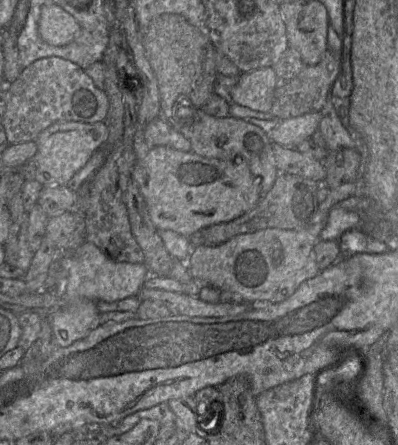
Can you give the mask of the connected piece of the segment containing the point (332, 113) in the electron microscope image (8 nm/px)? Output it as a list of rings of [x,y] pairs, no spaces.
[[[329,91],[328,99],[319,111],[322,119],[318,129],[325,141],[326,149],[331,151],[342,147],[354,148],[356,143],[337,115],[331,96]]]

